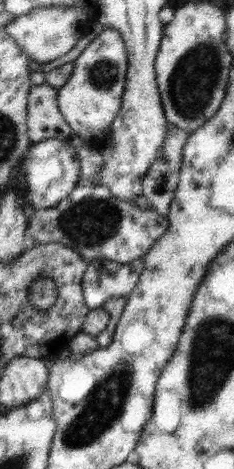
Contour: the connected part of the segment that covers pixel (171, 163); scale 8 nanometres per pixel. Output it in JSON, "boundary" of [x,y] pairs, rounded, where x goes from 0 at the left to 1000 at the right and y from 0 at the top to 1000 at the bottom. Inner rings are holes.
{"boundary":[[[748,267],[714,275],[709,294],[679,335],[607,382],[607,416],[645,433],[679,458],[722,454],[735,424],[765,386],[782,343],[782,311],[816,281],[765,277]],[[744,277],[744,284],[731,284]]]}

